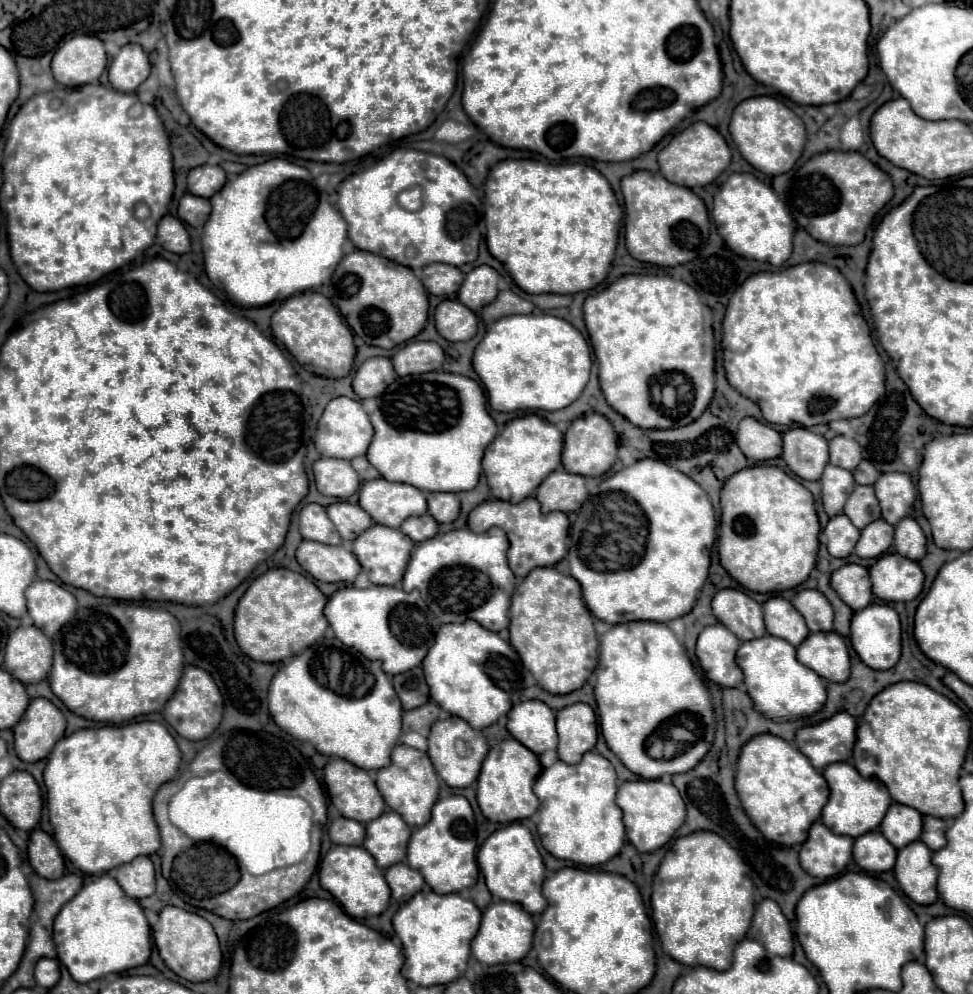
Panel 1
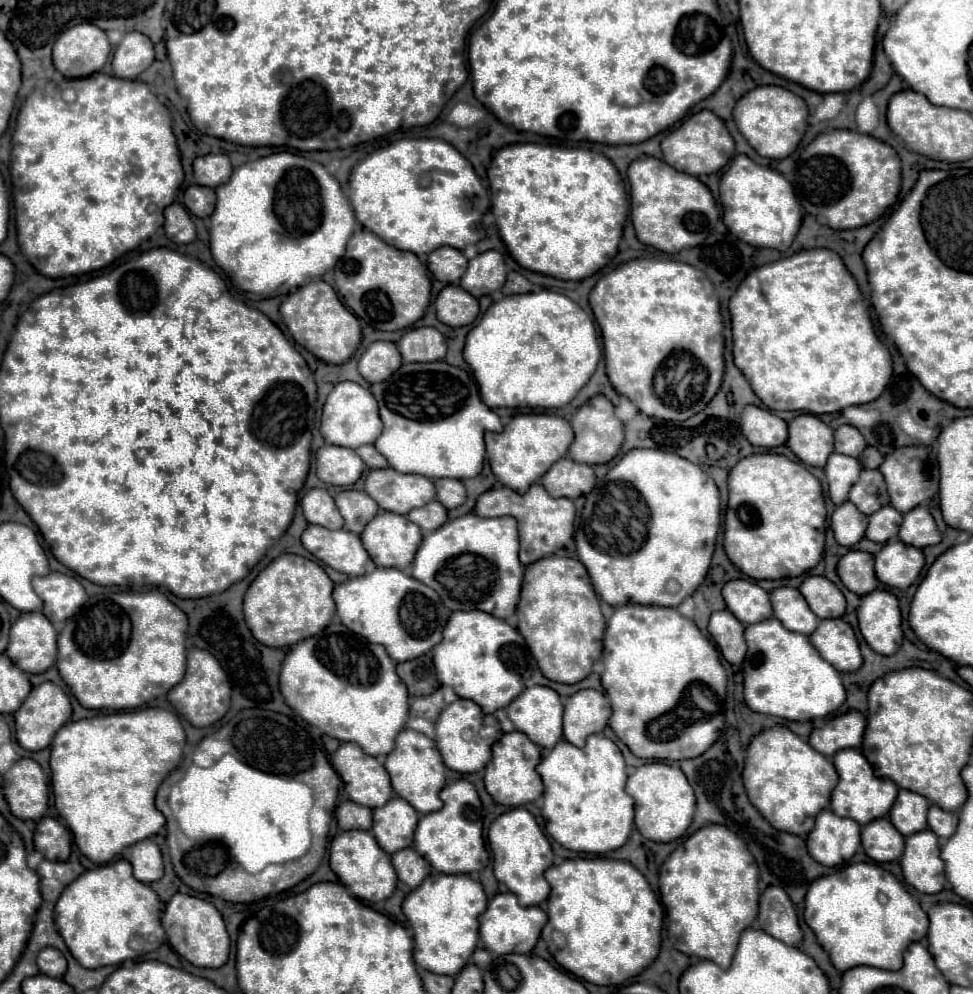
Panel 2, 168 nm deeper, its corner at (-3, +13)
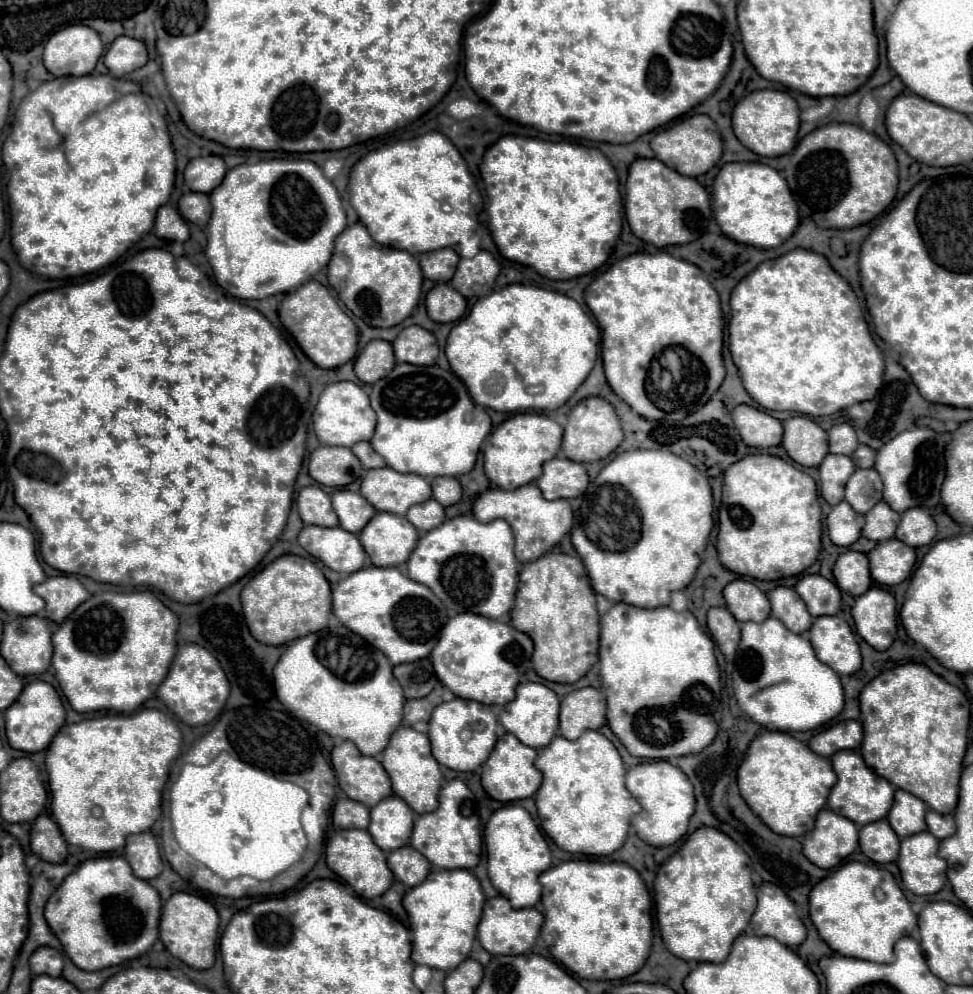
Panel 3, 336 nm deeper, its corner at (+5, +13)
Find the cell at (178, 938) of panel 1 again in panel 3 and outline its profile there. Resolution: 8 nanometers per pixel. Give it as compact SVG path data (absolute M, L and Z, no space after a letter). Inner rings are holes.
M175 893L163 905L159 939L167 947L167 951L187 963L193 969L209 969L215 963L215 943L217 943L219 915L215 907L191 893Z

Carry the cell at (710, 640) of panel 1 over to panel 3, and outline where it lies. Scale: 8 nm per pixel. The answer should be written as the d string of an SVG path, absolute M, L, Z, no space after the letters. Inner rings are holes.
M711 607L707 613L707 625L713 641L727 659L735 657L737 645L741 641L741 625L727 607Z

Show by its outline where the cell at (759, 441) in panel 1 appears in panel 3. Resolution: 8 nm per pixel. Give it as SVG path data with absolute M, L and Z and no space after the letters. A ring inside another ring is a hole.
M749 405L733 409L733 423L749 447L775 447L783 439L781 421Z

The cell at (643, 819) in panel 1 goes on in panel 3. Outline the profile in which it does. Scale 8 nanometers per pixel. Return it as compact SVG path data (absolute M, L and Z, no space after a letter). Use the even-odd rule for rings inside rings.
M669 761L639 763L627 771L625 781L629 793L641 803L641 813L631 819L637 837L653 847L667 847L677 843L685 833L691 815L695 813L695 795L689 777Z

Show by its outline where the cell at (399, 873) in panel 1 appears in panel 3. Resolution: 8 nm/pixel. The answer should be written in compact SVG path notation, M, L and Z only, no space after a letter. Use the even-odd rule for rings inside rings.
M409 845L397 851L391 851L387 855L387 863L395 879L407 887L415 887L417 883L423 883L431 867L429 861L419 851L413 851L413 847Z

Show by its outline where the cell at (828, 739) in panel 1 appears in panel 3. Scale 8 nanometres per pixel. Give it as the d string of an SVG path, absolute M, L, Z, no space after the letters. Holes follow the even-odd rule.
M841 721L811 737L809 747L821 757L831 757L843 749L857 749L861 745L861 739L863 729L859 721Z

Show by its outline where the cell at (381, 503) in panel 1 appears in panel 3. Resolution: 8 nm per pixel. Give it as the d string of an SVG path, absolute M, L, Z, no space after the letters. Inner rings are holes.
M381 467L367 471L361 483L361 495L377 511L405 515L411 505L431 497L431 487L421 475L397 473L391 467Z

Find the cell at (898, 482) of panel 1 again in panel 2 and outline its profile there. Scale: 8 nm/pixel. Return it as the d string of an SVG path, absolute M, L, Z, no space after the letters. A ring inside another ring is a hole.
M901 447L901 449L895 449L891 455L885 457L879 471L885 477L887 491L889 491L889 497L891 497L891 505L901 513L907 513L913 507L933 499L939 491L937 455L935 455L935 449L931 449L931 447Z

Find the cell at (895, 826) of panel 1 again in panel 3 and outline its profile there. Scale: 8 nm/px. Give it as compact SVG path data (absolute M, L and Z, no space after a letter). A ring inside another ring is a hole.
M897 789L895 803L887 815L887 821L899 837L915 835L917 831L927 829L925 827L925 811L927 811L927 805L919 797L911 795L903 789Z

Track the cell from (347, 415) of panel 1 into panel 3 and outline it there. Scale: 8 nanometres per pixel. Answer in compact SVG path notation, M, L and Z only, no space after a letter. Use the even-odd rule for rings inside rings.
M339 381L325 387L313 411L313 429L321 445L353 447L353 443L369 441L377 425L377 415L369 405L369 395L351 381Z

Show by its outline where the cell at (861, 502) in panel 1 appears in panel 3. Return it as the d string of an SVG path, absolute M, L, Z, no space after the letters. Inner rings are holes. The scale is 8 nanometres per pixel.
M857 469L847 481L845 501L857 513L867 513L881 499L883 499L883 485L875 469Z

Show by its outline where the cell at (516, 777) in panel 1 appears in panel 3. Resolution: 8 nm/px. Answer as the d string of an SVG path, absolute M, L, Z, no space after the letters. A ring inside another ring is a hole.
M505 733L497 741L495 749L491 751L489 759L483 765L481 783L485 791L497 801L521 801L521 799L533 797L541 785L541 771L537 771L535 767L535 757L537 757L537 751L533 747L525 747L515 735Z

